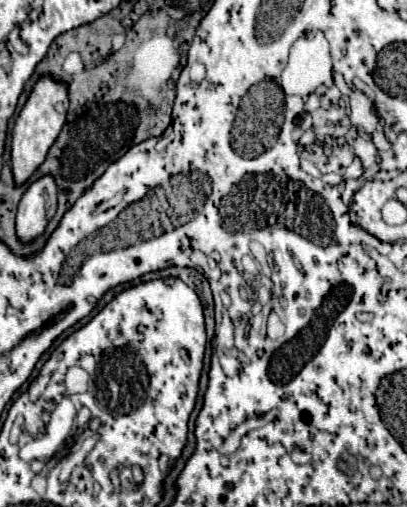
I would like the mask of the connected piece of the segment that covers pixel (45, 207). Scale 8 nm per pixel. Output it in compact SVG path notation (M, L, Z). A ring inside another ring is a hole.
M43 175L33 181L19 201L17 211L17 235L21 241L29 243L39 237L47 223L53 219L57 209L57 185L53 175Z

